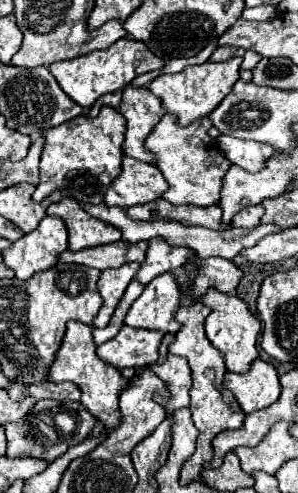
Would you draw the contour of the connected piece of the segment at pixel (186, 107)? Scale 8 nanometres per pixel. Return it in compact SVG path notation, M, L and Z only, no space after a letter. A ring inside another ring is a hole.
M233 57L223 63L207 61L203 65L187 67L179 73L173 73L173 75L159 75L155 81L149 83L149 91L161 99L163 109L167 113L175 115L177 123L181 127L187 127L197 119L209 117L211 111L227 97L227 93L231 93L231 87L239 79L239 65L241 65L239 57Z

